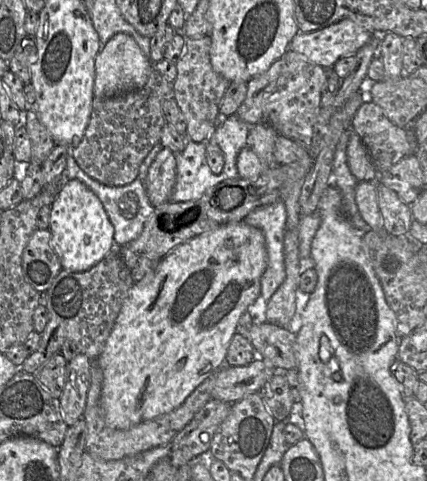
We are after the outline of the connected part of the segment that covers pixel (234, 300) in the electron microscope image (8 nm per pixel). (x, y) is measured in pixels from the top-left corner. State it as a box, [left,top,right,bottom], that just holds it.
[97,221,267,430]

